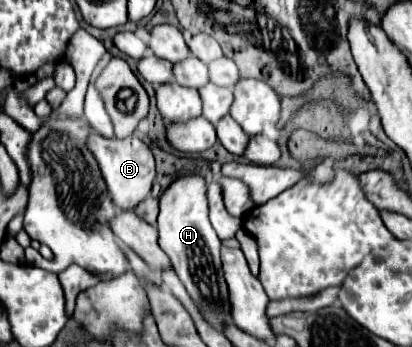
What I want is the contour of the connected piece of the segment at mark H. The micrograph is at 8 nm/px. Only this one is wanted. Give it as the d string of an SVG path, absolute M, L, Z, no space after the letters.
M184 176L168 186L160 196L160 214L158 214L158 244L172 262L174 272L188 290L196 308L204 320L216 328L224 330L230 320L230 292L224 280L224 270L220 262L220 238L216 236L208 220L208 200L206 200L206 182L200 176Z

